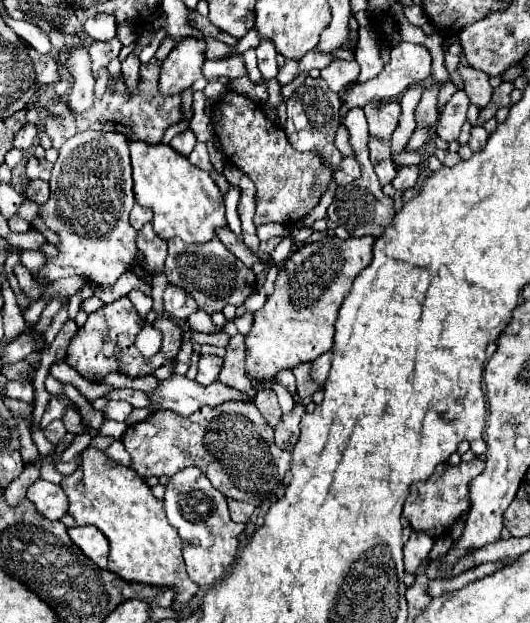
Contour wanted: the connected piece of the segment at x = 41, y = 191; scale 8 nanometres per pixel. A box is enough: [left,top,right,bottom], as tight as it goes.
[25,179,49,205]

